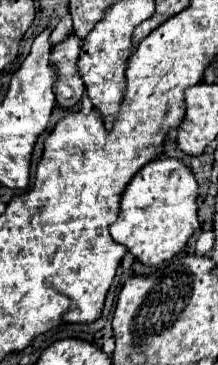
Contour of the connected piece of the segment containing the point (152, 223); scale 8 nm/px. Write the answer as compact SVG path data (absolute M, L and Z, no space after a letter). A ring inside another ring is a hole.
M155 158L143 166L133 178L131 184L123 190L119 202L119 216L109 226L109 232L115 242L127 246L127 250L147 266L155 266L177 252L181 252L199 228L197 220L197 196L199 184L193 172L179 158Z

